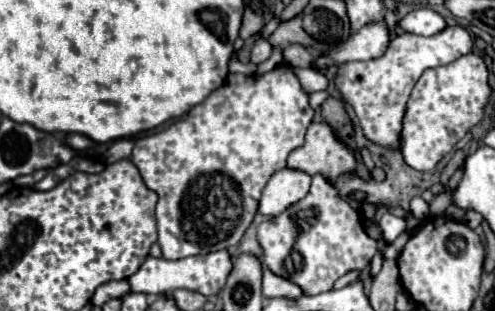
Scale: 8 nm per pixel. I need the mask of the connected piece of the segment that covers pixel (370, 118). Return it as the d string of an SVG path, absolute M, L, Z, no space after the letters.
M455 25L445 27L437 35L421 37L413 33L397 35L383 57L371 61L349 61L341 63L335 73L335 89L341 93L343 101L357 113L363 135L385 149L401 147L403 117L407 111L407 101L413 85L423 75L425 69L447 65L473 49L473 37L467 29Z

